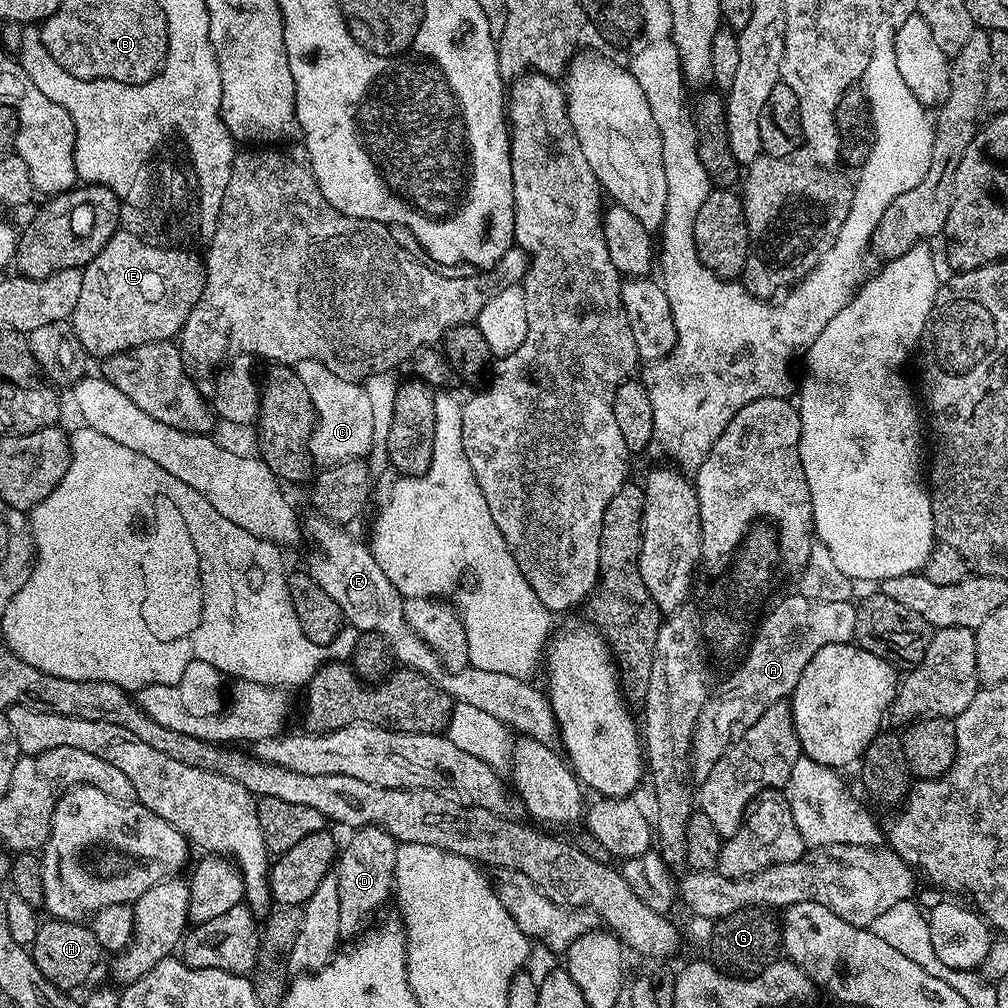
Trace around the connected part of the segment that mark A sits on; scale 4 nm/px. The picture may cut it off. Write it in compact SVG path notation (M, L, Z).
M793 594L785 600L778 601L773 606L772 613L761 624L759 621L746 649L748 657L741 662L740 669L733 676L728 676L721 682L717 692L715 689L709 695L708 701L702 706L702 714L698 714L690 757L690 776L697 785L706 782L706 774L714 770L714 762L718 762L722 754L726 754L726 750L740 733L754 726L754 722L758 722L758 718L762 718L762 714L766 714L770 706L787 701L791 697L792 691L798 686L798 678L802 678L802 670L806 670L806 662L810 662L810 658L814 658L814 654L822 650L822 646L853 643L856 634L856 609L857 605L852 600L818 602Z

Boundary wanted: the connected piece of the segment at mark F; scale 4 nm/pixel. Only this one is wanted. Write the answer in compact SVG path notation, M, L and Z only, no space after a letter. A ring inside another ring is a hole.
M315 519L310 521L309 524L307 521L306 524L307 535L309 532L312 535L313 542L316 543L316 553L309 558L306 571L308 575L314 578L314 582L318 582L318 586L322 586L322 590L326 590L326 594L330 594L330 598L334 598L334 602L338 602L345 621L349 625L353 624L357 633L374 631L374 633L380 634L388 644L393 661L397 665L413 668L418 674L430 678L446 695L452 697L455 703L478 706L478 710L483 710L485 714L498 718L498 722L507 724L513 733L530 736L532 739L549 746L557 743L558 729L552 707L547 695L541 689L539 692L535 688L535 683L522 678L510 678L510 674L493 674L491 670L478 670L471 666L457 672L447 671L438 658L438 654L434 654L434 650L430 650L430 646L426 646L426 642L422 642L422 638L418 638L418 634L412 631L410 622L406 622L405 597L401 596L399 590L394 586L394 582L390 582L390 578L386 578L386 574L382 574L382 566L378 566L378 562L374 562L371 547L365 541L363 544L362 541L355 540L348 533L351 531L347 527L333 524L331 520Z

